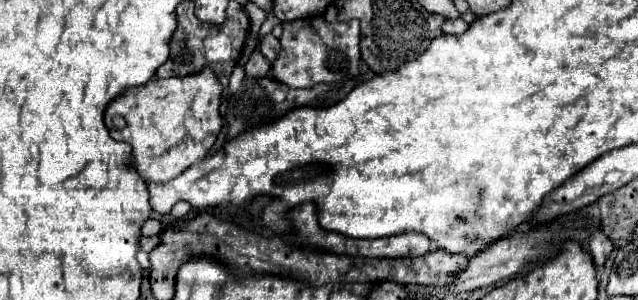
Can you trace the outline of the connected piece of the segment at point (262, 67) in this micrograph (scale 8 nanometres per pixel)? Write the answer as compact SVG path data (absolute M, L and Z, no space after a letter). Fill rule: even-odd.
M254 52L244 68L246 68L246 76L252 76L252 78L266 76L268 70L270 70L270 62L260 52Z

